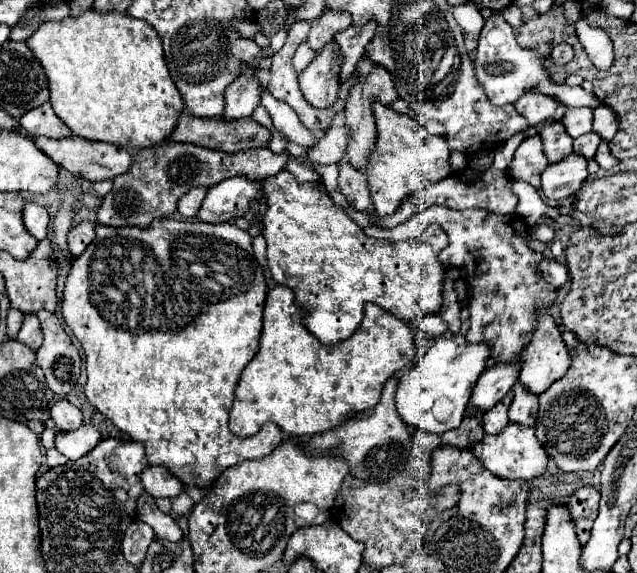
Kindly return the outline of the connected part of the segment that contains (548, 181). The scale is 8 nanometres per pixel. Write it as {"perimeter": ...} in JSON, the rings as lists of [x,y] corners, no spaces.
{"perimeter":[[[571,153],[557,163],[549,163],[541,173],[541,191],[547,199],[563,199],[573,195],[587,179],[587,159]]]}

